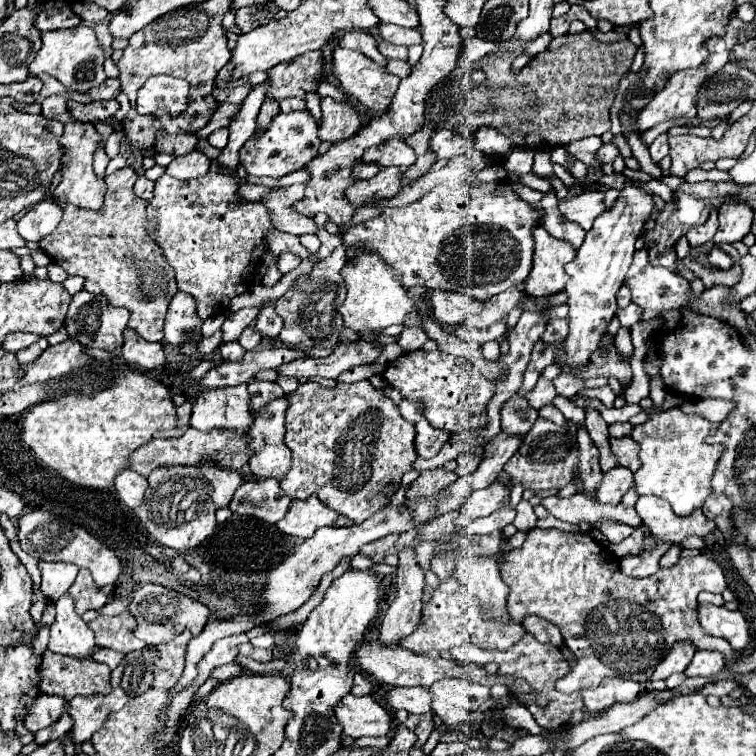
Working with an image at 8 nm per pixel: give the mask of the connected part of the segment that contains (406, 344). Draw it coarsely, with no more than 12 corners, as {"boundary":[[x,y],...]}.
{"boundary":[[404,328],[402,348],[418,350],[428,340],[420,328]]}

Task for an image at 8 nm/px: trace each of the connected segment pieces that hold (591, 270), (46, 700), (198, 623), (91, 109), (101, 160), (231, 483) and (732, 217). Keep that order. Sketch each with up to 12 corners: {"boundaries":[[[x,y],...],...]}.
{"boundaries":[[[626,180],[566,264],[578,376],[616,314],[616,292],[654,194]],[[40,694],[24,716],[24,726],[38,732],[54,724],[66,700]],[[160,584],[134,590],[128,612],[148,646],[202,632],[210,610]],[[118,100],[90,104],[68,102],[80,122],[110,120],[120,108]],[[100,134],[102,146],[94,158],[94,172],[98,178],[106,176],[110,158],[104,145],[108,136]],[[202,460],[204,476],[212,482],[214,504],[228,506],[242,476]],[[726,200],[720,212],[716,244],[742,240],[754,210],[742,200]]]}

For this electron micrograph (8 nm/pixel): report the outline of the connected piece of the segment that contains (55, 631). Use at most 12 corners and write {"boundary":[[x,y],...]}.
{"boundary":[[70,594],[56,602],[48,650],[88,658],[94,632]]}

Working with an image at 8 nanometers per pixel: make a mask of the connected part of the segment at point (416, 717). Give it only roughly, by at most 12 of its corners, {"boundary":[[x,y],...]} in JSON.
{"boundary":[[408,714],[404,726],[422,748],[434,730],[434,714]]}

